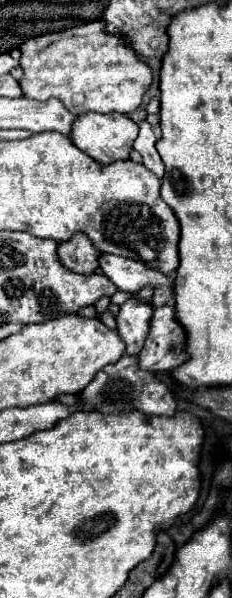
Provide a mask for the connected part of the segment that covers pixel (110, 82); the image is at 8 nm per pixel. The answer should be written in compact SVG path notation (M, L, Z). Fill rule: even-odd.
M103 20L87 22L69 30L35 36L19 46L23 78L19 86L31 100L61 100L73 116L85 112L131 114L151 84L151 68L137 60L131 48L125 48L117 34L107 34Z

